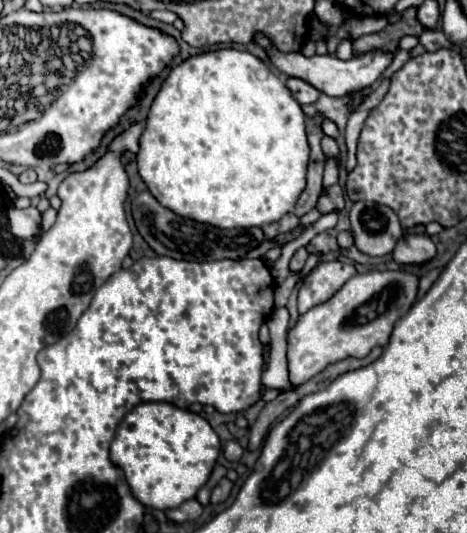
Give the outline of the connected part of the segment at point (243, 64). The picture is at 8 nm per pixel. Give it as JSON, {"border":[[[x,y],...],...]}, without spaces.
{"border":[[[224,48],[224,50],[192,56],[192,58],[184,60],[180,66],[172,68],[170,76],[164,80],[164,84],[148,112],[148,122],[146,122],[146,128],[140,138],[140,152],[136,156],[136,162],[138,162],[138,172],[144,180],[144,184],[148,186],[150,194],[162,206],[168,206],[172,212],[176,212],[184,218],[192,218],[196,222],[208,222],[210,226],[216,226],[216,228],[250,228],[250,226],[264,226],[264,224],[278,222],[284,214],[288,214],[296,208],[296,202],[298,202],[302,190],[306,188],[308,158],[310,158],[310,146],[308,146],[308,138],[306,138],[304,112],[302,112],[300,104],[292,98],[284,80],[278,74],[274,74],[262,60],[252,56],[250,52]]]}

